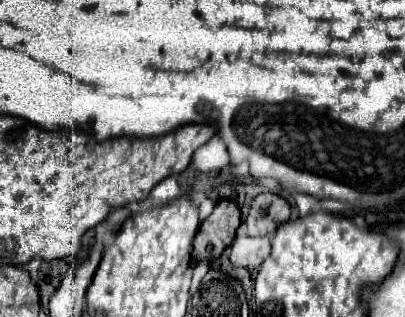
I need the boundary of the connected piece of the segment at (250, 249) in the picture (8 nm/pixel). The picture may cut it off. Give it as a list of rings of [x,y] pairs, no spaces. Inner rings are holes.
[[[236,238],[230,246],[230,262],[236,268],[256,270],[270,254],[270,238]]]

